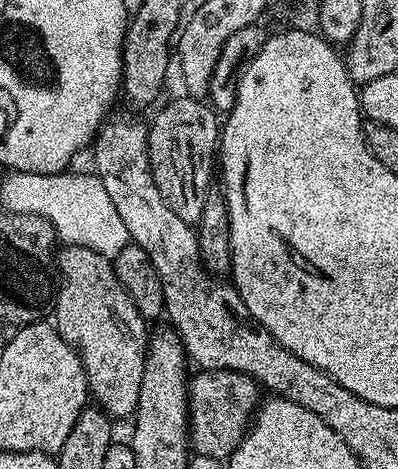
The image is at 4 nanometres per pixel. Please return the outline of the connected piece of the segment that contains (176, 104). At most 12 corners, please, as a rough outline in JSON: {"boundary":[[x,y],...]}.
{"boundary":[[192,96],[148,123],[155,184],[195,224],[215,174],[219,114]]}

